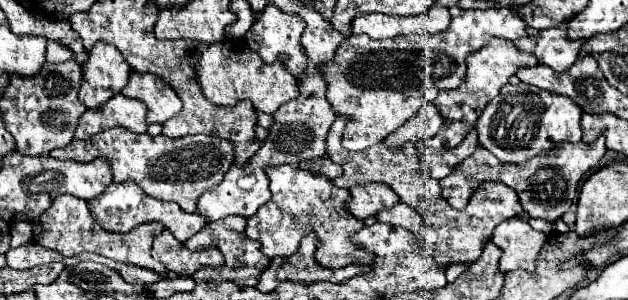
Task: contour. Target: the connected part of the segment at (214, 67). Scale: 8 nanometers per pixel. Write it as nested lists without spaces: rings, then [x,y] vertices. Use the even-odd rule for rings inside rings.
[[[230,41],[211,44],[203,51],[200,62],[196,64],[196,74],[202,94],[218,106],[234,106],[240,100],[250,100],[256,110],[274,114],[274,110],[278,110],[282,104],[298,96],[296,78],[286,74],[286,70],[282,70],[282,64],[278,62],[262,62],[262,58],[256,52],[252,52],[245,43],[242,43],[241,47],[235,42],[235,48]]]

